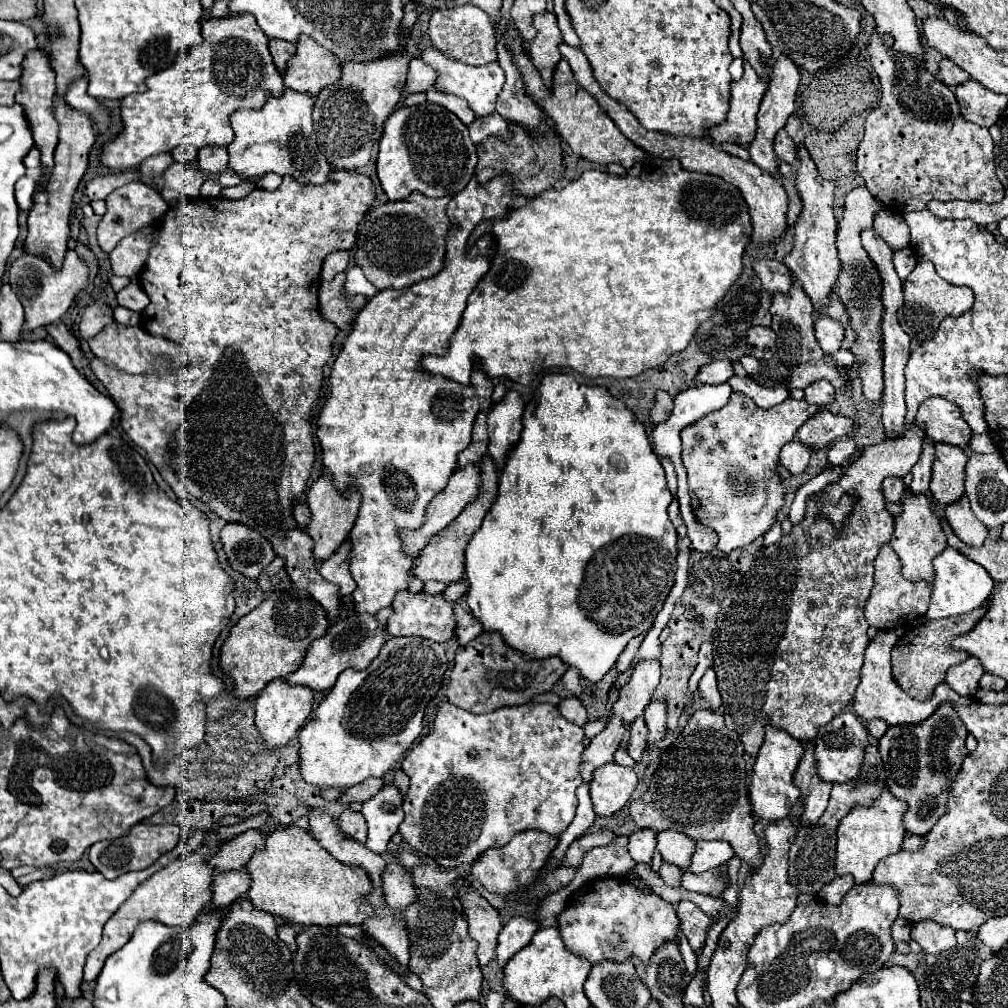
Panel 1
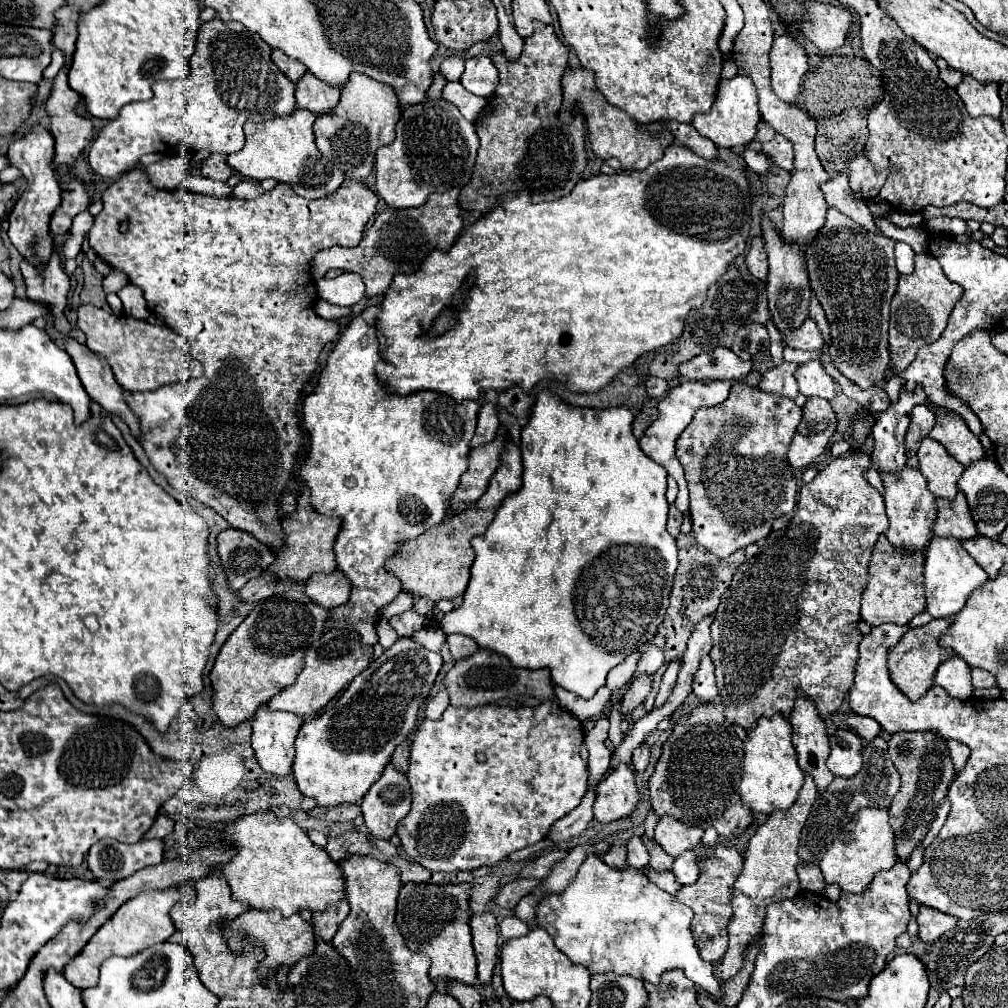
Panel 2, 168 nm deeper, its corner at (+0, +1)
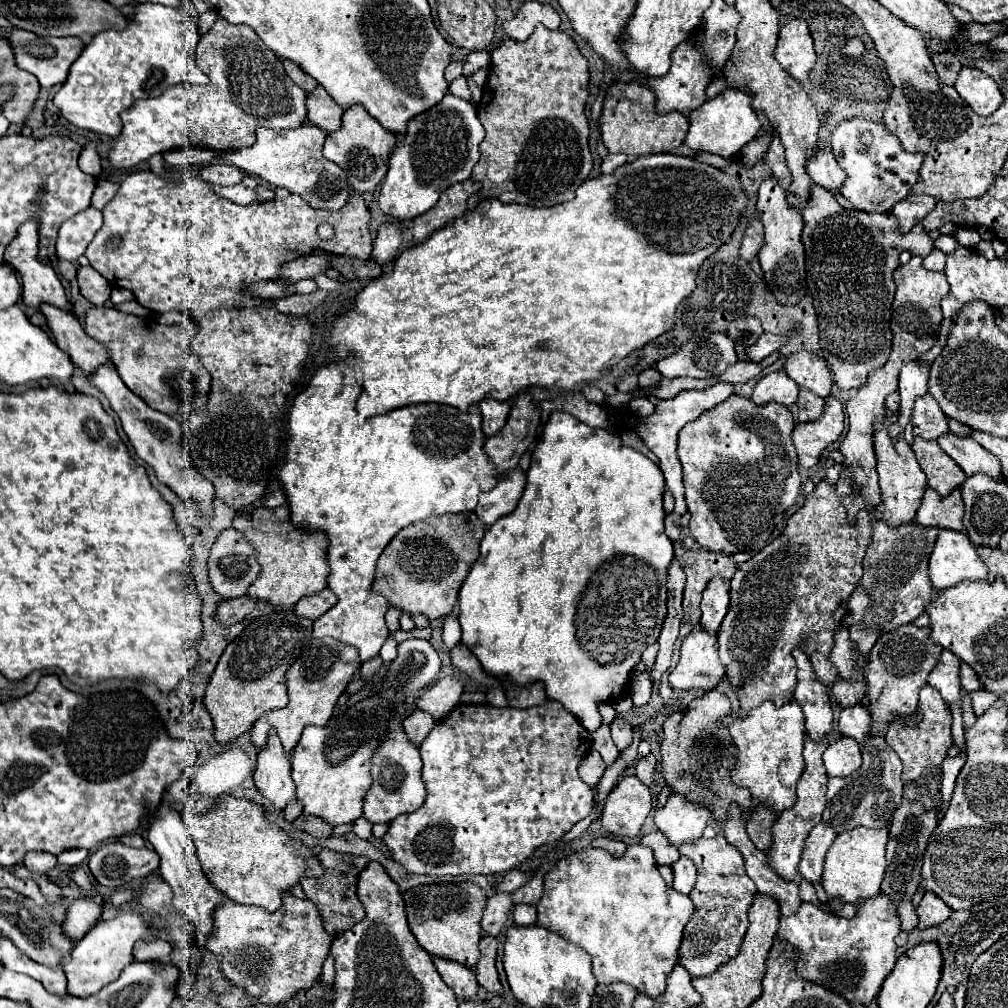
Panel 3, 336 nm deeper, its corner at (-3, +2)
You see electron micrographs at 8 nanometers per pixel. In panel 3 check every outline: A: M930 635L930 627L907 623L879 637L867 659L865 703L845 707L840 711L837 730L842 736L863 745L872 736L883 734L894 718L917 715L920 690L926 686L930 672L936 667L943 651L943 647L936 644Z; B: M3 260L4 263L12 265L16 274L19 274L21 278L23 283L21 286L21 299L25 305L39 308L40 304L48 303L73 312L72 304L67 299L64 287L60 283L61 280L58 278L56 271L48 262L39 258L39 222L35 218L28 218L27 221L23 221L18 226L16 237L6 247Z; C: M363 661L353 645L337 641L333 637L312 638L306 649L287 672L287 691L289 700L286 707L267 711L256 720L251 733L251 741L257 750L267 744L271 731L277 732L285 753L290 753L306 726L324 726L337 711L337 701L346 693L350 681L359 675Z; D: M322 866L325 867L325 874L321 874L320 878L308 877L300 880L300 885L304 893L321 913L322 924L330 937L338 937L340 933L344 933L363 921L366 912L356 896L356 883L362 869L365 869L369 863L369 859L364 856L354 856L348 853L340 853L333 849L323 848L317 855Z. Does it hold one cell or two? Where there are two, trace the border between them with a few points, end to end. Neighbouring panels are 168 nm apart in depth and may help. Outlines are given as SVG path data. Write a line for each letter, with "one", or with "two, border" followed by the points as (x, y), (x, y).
A: two, border (865, 702), (871, 716), (870, 731), (873, 735)
B: one
C: one
D: one

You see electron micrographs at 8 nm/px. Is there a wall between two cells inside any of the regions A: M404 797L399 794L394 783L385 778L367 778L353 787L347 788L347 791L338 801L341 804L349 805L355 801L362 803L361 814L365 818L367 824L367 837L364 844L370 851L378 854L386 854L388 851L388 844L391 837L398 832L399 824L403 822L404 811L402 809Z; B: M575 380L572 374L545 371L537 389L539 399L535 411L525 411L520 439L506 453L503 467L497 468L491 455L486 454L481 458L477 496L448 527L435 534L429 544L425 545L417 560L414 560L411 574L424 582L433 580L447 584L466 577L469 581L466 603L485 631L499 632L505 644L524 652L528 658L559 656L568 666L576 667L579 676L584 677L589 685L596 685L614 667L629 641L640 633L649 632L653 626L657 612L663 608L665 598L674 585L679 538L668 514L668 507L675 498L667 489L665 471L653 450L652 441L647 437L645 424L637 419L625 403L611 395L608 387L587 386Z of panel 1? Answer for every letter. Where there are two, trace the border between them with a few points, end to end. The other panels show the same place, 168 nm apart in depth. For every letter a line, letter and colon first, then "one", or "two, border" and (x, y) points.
A: two, border (387, 781), (382, 788), (363, 803)
B: two, border (500, 468), (495, 497), (464, 551), (465, 576)

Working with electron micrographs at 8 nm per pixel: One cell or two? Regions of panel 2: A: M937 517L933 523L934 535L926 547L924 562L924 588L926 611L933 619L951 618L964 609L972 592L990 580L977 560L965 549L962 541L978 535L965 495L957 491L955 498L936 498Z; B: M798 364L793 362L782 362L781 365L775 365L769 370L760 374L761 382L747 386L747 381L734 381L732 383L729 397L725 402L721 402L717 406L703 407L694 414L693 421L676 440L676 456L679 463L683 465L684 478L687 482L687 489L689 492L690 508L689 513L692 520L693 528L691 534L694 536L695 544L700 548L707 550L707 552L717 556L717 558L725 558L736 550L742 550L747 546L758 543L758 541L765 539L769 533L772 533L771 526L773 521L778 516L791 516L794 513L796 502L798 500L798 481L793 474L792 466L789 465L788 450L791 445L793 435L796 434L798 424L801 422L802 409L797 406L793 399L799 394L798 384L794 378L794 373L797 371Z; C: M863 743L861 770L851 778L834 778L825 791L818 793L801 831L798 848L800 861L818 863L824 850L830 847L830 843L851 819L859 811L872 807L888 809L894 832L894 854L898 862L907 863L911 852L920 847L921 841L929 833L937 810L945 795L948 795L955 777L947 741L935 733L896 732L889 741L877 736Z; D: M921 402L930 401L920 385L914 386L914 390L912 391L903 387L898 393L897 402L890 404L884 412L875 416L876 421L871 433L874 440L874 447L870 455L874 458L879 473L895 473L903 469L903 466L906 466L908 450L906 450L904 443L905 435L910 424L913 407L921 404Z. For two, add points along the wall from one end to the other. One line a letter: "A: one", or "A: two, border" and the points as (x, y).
A: two, border (933, 536), (951, 535), (962, 540)
B: two, border (754, 384), (762, 391), (779, 393), (792, 400)
C: two, border (888, 741), (888, 757), (899, 775), (899, 787), (892, 797), (888, 808)
D: one

